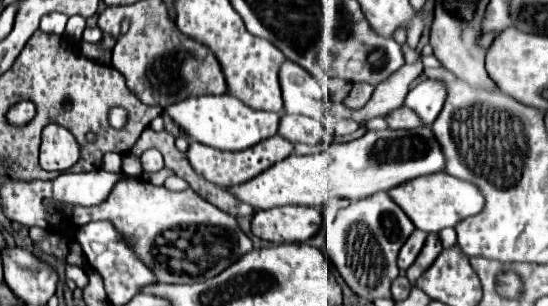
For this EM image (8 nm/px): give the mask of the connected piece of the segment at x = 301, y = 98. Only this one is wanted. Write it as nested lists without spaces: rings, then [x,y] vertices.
[[[284,61],[280,67],[280,85],[284,97],[284,113],[306,115],[312,119],[322,119],[326,109],[326,93],[322,85],[306,73],[306,69]]]

